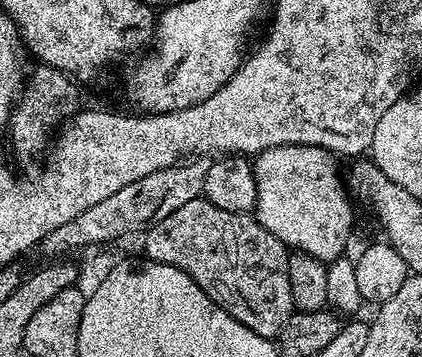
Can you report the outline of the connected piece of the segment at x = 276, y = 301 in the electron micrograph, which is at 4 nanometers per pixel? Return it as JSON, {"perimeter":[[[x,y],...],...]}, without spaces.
{"perimeter":[[[206,197],[189,201],[181,209],[173,209],[169,217],[152,223],[146,228],[147,255],[153,263],[164,263],[181,269],[208,295],[221,309],[225,309],[234,319],[241,321],[253,333],[274,340],[283,331],[283,326],[295,311],[295,302],[291,292],[289,277],[288,248],[273,233],[269,233],[259,224],[259,220],[250,214],[238,215],[225,209],[217,209]]]}

